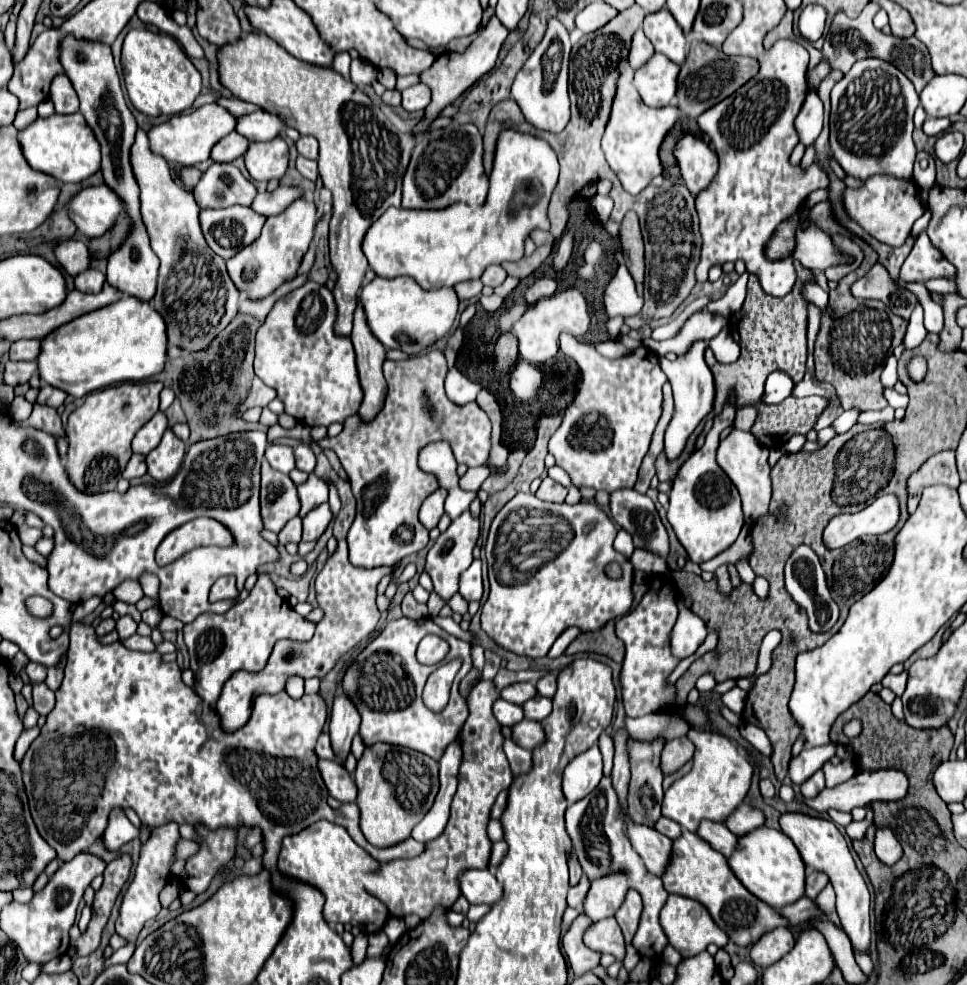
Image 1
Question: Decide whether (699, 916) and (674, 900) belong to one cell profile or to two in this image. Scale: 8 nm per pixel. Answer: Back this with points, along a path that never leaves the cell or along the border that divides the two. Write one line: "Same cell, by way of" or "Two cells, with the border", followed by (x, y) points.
Same cell, by way of (697, 911)

